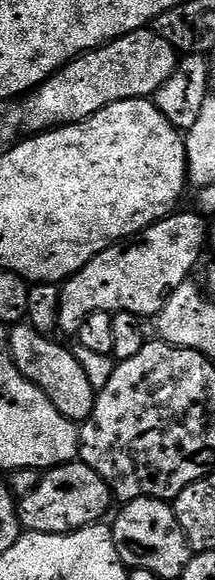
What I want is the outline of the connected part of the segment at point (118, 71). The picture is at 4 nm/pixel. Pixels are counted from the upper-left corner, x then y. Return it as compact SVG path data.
M148 27L140 28L138 32L132 32L105 44L101 48L92 48L81 56L76 56L72 62L63 65L53 76L48 76L32 94L24 97L25 124L30 133L48 132L67 124L78 124L80 120L86 120L91 114L103 110L120 100L143 100L151 98L171 78L171 74L177 68L179 53L171 46L171 42L163 42L159 34Z

